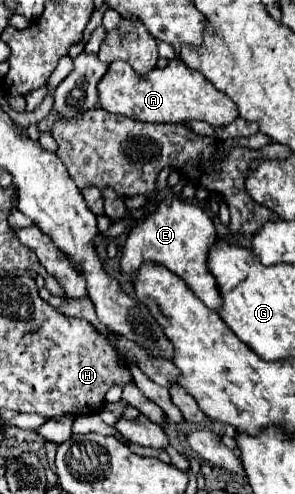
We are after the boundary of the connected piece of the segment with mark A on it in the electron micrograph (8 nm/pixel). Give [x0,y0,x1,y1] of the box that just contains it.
[97,59,239,127]

